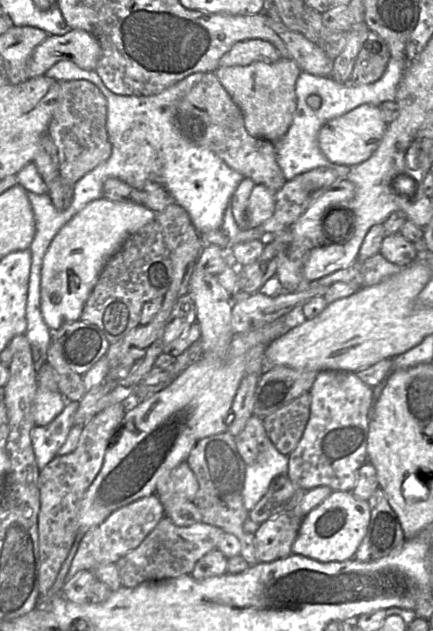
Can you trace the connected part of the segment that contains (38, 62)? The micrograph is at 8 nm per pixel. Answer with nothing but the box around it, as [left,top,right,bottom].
[29,30,101,76]

